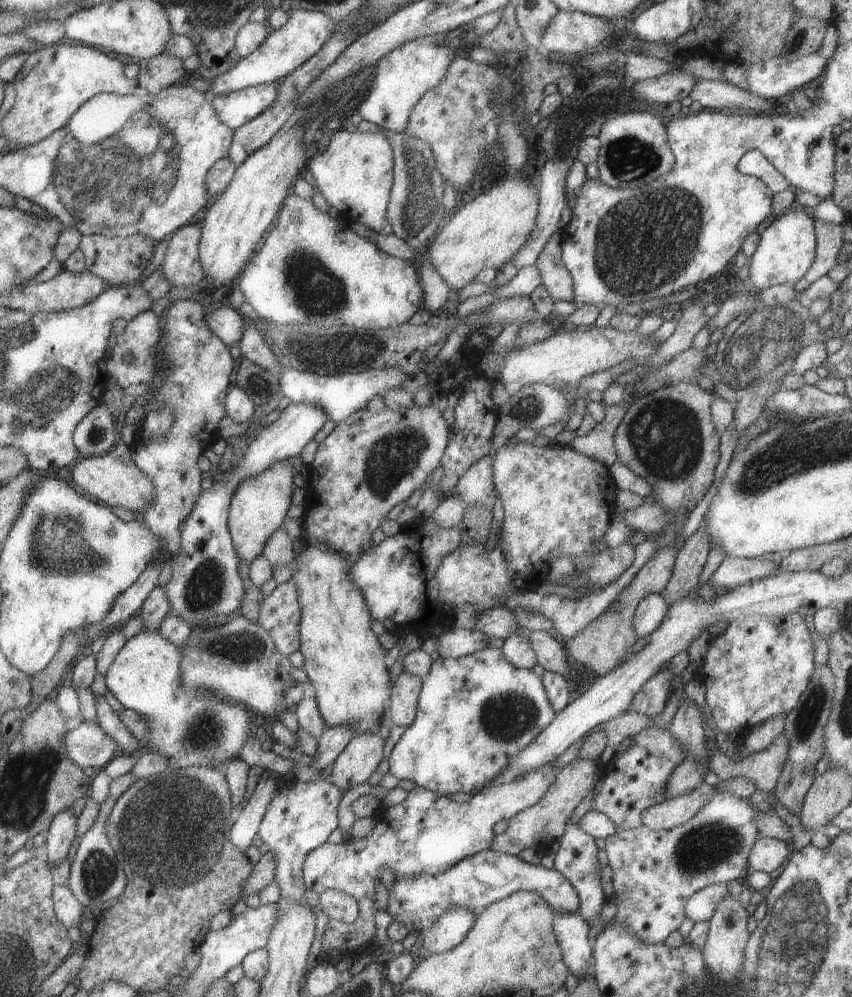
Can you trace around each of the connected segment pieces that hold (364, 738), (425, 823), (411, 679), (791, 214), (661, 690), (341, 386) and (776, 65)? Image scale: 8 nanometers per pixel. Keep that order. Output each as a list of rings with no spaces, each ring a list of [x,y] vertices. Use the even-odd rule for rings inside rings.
[[[369,731],[357,733],[326,771],[325,777],[341,793],[369,779],[384,757],[384,740]]]
[[[548,763],[546,766],[543,766],[542,768],[539,768],[538,770],[535,770],[533,773],[527,774],[523,777],[518,777],[517,779],[514,779],[512,782],[509,783],[492,783],[488,786],[483,787],[480,791],[473,794],[472,798],[469,800],[469,802],[465,802],[462,804],[459,804],[457,802],[453,802],[453,800],[450,800],[449,796],[438,796],[436,793],[430,792],[429,790],[420,788],[418,786],[415,786],[410,792],[408,792],[407,797],[398,804],[392,805],[392,806],[382,806],[378,813],[375,815],[375,824],[373,824],[373,828],[371,828],[371,831],[367,836],[363,836],[360,840],[354,840],[352,838],[349,838],[347,840],[343,840],[342,843],[333,845],[328,844],[325,842],[321,847],[315,848],[313,851],[310,851],[304,859],[303,865],[302,865],[302,882],[304,883],[304,886],[306,889],[313,891],[318,896],[323,893],[326,889],[334,889],[337,891],[345,892],[346,894],[349,894],[350,896],[353,896],[355,898],[355,901],[358,905],[358,916],[357,919],[354,922],[351,923],[343,923],[342,921],[335,921],[334,919],[329,919],[327,924],[325,925],[325,931],[323,932],[323,939],[321,940],[321,947],[319,952],[319,957],[321,957],[321,953],[329,953],[330,951],[336,951],[341,958],[346,958],[350,960],[352,963],[354,960],[357,960],[358,958],[361,958],[361,954],[364,951],[369,950],[372,942],[374,941],[374,938],[376,936],[375,934],[375,918],[374,914],[376,912],[375,910],[375,887],[380,882],[379,876],[380,871],[383,869],[383,871],[389,871],[393,874],[395,879],[399,879],[400,877],[417,877],[422,875],[435,875],[436,873],[443,873],[446,869],[452,868],[455,864],[458,864],[461,860],[464,860],[465,858],[468,858],[469,856],[475,855],[476,853],[485,851],[490,849],[490,845],[492,844],[493,838],[495,835],[493,835],[493,826],[496,822],[498,822],[500,819],[507,819],[509,817],[513,817],[517,812],[520,812],[521,810],[524,810],[525,808],[528,808],[529,806],[532,806],[541,796],[545,793],[545,790],[549,788],[549,786],[554,782],[554,777],[556,774],[556,770],[552,768],[553,763]]]
[[[404,671],[390,686],[390,696],[385,712],[390,724],[399,727],[409,727],[416,716],[416,703],[422,686],[419,676]]]
[[[795,206],[774,220],[761,232],[753,254],[747,259],[749,283],[764,289],[775,285],[790,286],[807,272],[815,258],[816,234],[811,214]]]
[[[680,651],[674,661],[651,676],[642,686],[630,703],[630,710],[637,715],[653,717],[663,710],[665,702],[671,694],[670,678],[681,675],[687,667],[688,659],[685,651]]]
[[[282,363],[281,376],[279,376],[279,390],[280,394],[293,404],[305,402],[305,404],[313,404],[317,408],[321,408],[327,419],[333,422],[341,422],[345,420],[352,412],[365,409],[367,402],[375,395],[380,397],[395,390],[401,389],[401,385],[407,378],[407,374],[399,372],[397,368],[369,368],[365,372],[344,372],[343,374],[321,375],[310,372],[299,372],[289,368],[289,366]]]
[[[818,52],[791,61],[786,61],[780,57],[764,59],[762,62],[748,65],[749,70],[745,74],[745,81],[741,84],[741,87],[761,98],[776,99],[787,92],[803,89],[815,78],[820,78],[826,64],[827,60]]]

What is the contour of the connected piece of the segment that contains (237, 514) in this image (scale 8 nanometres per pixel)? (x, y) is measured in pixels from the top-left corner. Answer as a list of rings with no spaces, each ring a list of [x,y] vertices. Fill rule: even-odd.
[[[292,457],[275,462],[269,468],[257,472],[255,476],[249,476],[237,484],[233,498],[231,498],[226,523],[233,549],[239,561],[251,563],[257,556],[260,556],[269,534],[282,526],[286,512],[291,505],[291,494],[294,489],[293,459]]]

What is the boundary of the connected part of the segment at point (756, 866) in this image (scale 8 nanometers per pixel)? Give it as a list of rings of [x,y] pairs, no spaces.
[[[759,837],[749,852],[747,865],[753,871],[771,874],[773,870],[780,869],[791,852],[793,850],[789,850],[786,842]]]

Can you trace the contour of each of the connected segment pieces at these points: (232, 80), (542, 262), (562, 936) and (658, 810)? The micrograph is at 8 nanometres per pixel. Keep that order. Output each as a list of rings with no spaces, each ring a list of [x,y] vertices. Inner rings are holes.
[[[294,7],[288,13],[288,18],[281,28],[271,30],[268,37],[251,54],[242,57],[231,70],[209,79],[209,96],[229,94],[249,86],[273,82],[293,72],[325,44],[336,28],[336,23],[323,12],[304,11]]]
[[[556,231],[547,238],[534,265],[539,269],[541,286],[550,298],[571,302],[573,300],[573,281],[561,260],[561,232]]]
[[[553,912],[551,925],[567,971],[578,980],[591,975],[592,946],[587,939],[588,923],[578,912]]]
[[[698,792],[665,799],[657,805],[642,810],[640,822],[645,827],[657,831],[668,830],[690,820],[710,800],[713,794],[704,796]]]

